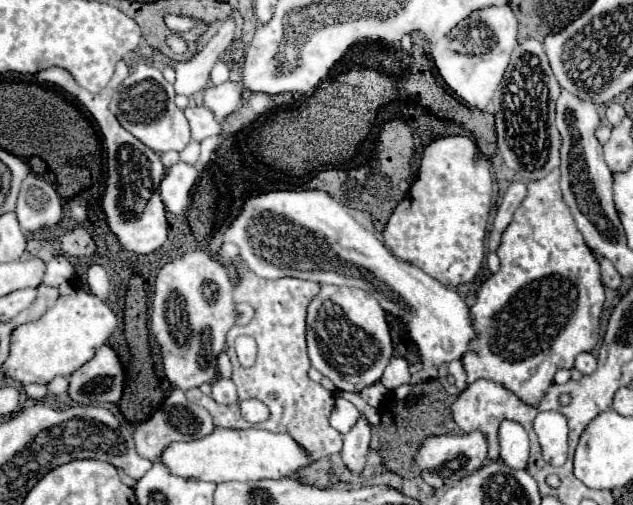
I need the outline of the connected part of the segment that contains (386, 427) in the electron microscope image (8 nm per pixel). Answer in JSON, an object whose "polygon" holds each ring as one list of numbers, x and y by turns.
{"polygon":[[427,380,419,386,415,386,413,394,419,396,417,404,413,404,413,406,405,406,405,402,395,400,393,396,389,396,383,402,381,424,373,426,373,438,371,438,371,448,381,452,385,466,401,478,415,478,419,474,417,464,413,464,413,462,415,462,415,452,425,442,425,438,441,436,441,434,461,434,461,430,457,428,457,424,451,416,451,404,457,396,451,396,441,386,439,380]]}

